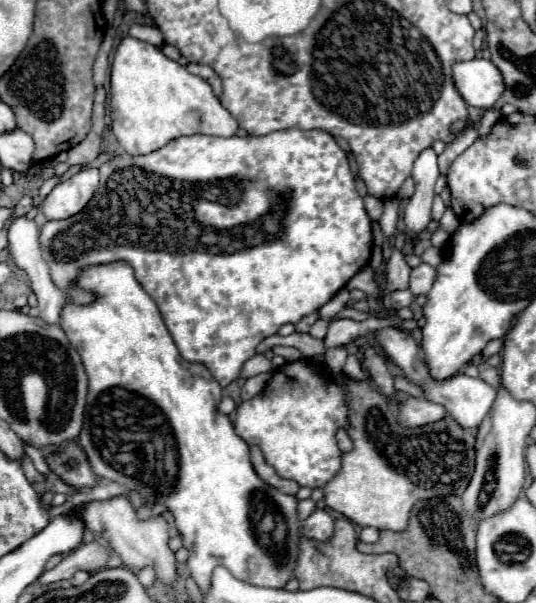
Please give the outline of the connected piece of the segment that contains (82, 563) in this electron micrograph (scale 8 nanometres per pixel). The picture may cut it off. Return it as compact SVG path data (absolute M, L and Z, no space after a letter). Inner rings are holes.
M81 544L77 550L69 552L53 570L47 570L39 576L39 584L51 584L51 582L59 582L59 580L69 580L77 570L85 570L85 572L97 572L109 558L109 552L97 544Z

